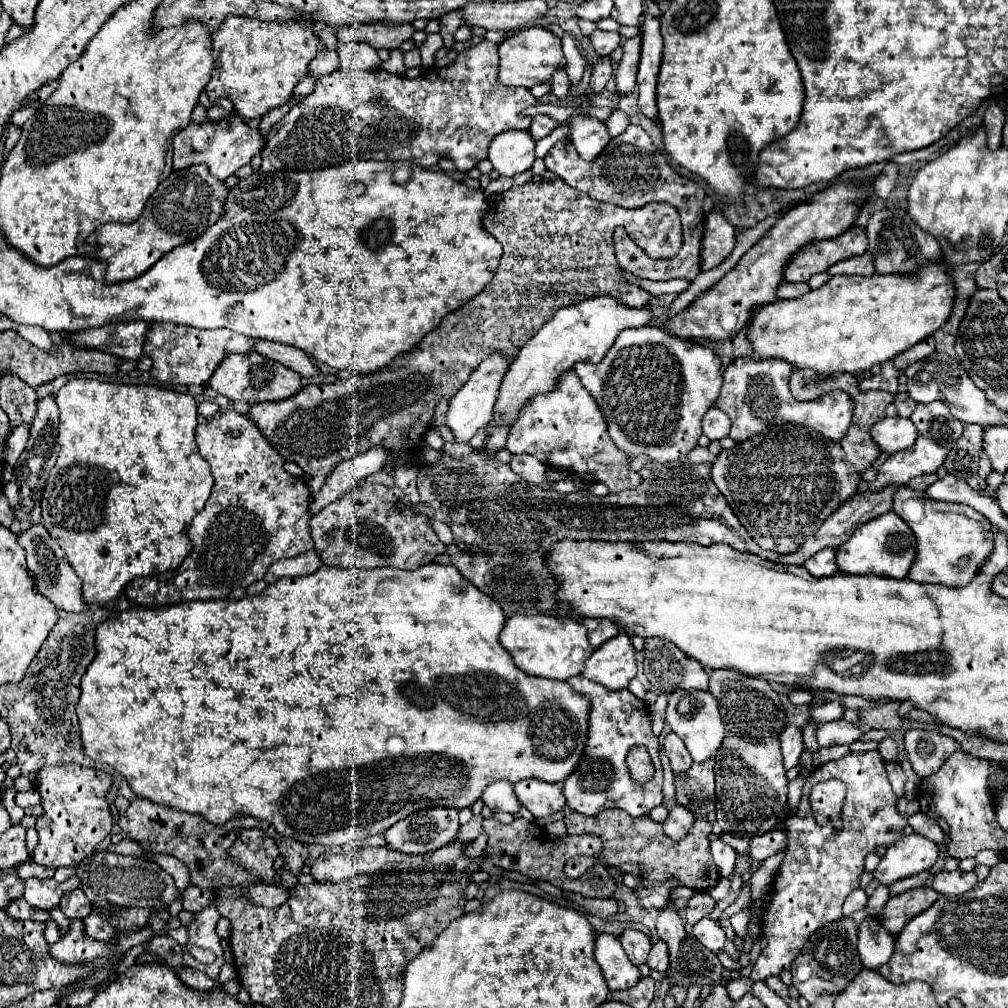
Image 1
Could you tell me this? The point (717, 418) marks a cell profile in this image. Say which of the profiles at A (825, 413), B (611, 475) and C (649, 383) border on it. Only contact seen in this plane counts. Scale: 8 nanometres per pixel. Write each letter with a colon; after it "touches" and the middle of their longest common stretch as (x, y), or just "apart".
A: touches (726, 416)
B: apart
C: touches (702, 418)

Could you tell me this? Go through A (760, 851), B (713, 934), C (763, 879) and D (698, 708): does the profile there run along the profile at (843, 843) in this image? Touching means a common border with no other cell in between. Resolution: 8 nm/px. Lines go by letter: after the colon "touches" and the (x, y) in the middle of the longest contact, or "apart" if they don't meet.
A: touches (788, 840)
B: apart
C: touches (777, 869)
D: apart

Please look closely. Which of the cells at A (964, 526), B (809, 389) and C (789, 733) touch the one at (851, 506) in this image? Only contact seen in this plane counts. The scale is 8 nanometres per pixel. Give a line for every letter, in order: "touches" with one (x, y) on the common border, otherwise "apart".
A: touches (892, 497)
B: touches (820, 525)
C: apart

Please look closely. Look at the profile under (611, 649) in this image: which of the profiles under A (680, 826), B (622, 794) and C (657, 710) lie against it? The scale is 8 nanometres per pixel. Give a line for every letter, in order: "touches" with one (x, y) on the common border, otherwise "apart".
A: apart
B: touches (602, 684)
C: apart

